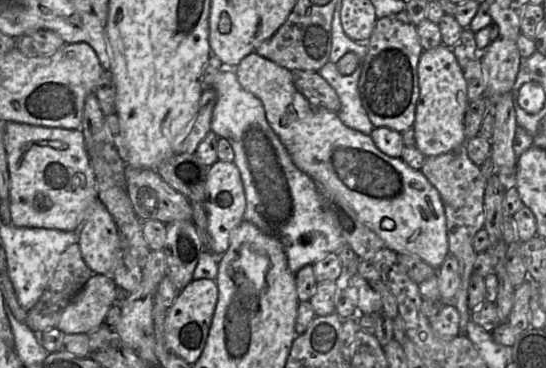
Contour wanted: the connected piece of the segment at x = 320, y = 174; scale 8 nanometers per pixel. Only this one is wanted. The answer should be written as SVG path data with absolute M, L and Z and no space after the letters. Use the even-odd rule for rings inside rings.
M256 52L244 57L235 68L235 73L243 89L262 102L268 124L302 172L315 182L320 182L350 207L358 219L376 233L388 248L397 254L417 256L434 269L440 268L449 254L445 211L438 190L421 170L411 168L402 158L393 158L383 153L370 135L347 127L336 113L325 108L313 109L311 103L295 88L291 71Z

